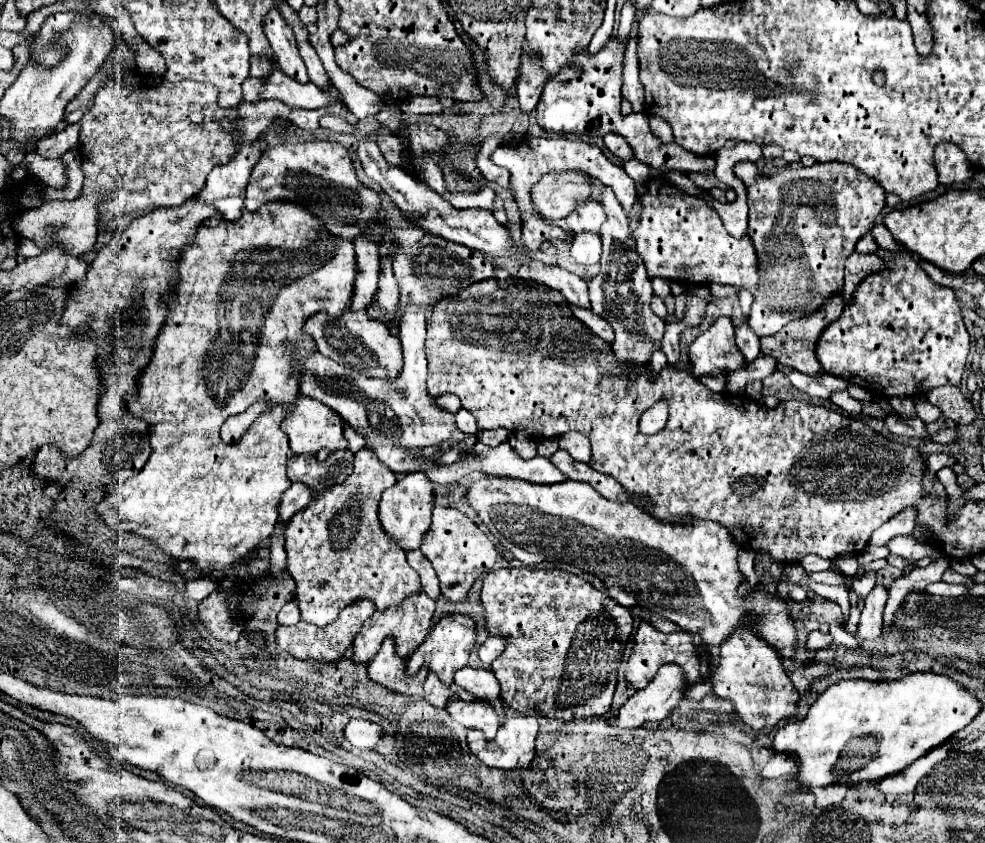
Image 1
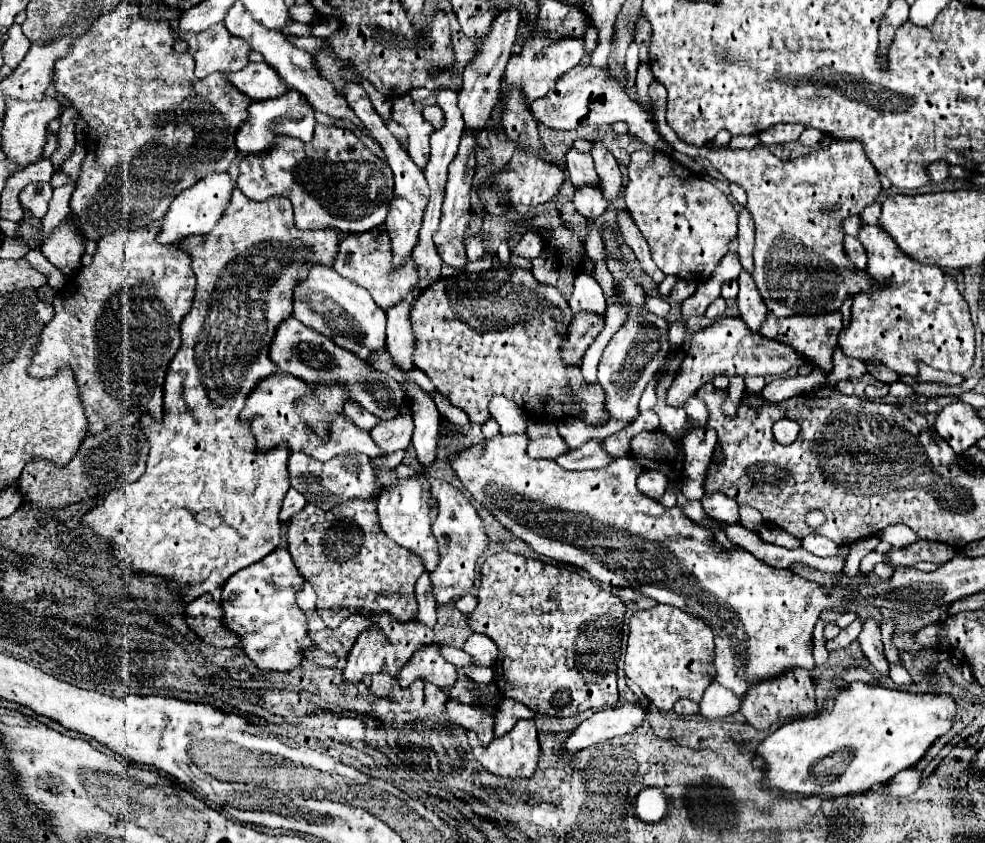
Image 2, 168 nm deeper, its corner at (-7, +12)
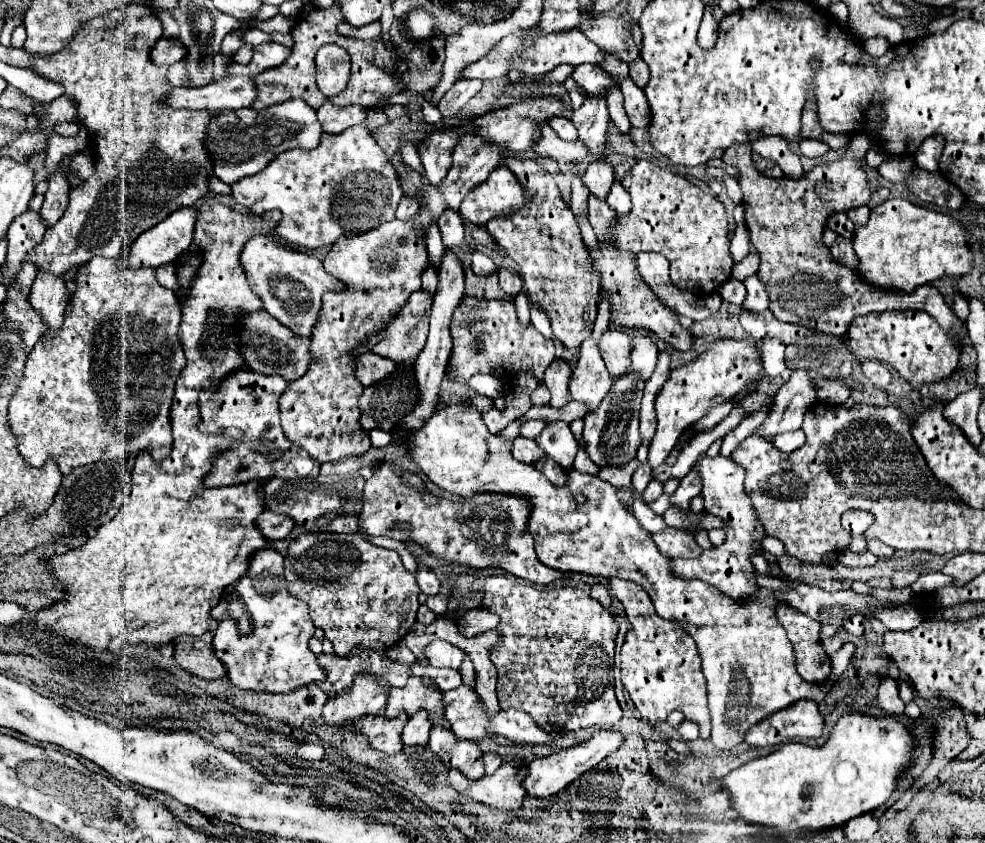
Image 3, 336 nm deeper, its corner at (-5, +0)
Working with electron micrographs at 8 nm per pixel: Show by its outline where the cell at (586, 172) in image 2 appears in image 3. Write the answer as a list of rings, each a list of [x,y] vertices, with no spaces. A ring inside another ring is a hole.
[[[543,124],[541,126],[541,140],[535,142],[533,146],[533,152],[543,156],[543,158],[551,158],[555,162],[563,162],[563,164],[569,164],[569,166],[577,166],[581,164],[589,152],[585,148],[583,142],[565,142],[561,140],[549,124]]]

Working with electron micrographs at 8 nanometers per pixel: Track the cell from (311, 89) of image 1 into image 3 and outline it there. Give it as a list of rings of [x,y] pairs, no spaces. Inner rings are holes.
[[[227,76],[225,80],[211,82],[199,88],[175,88],[167,104],[173,108],[189,108],[189,110],[239,110],[251,108],[257,100],[257,86],[251,76]]]

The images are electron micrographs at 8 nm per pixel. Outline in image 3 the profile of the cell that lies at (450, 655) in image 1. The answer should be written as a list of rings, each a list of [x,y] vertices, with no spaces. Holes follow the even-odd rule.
[[[411,676],[407,686],[389,690],[385,716],[395,718],[401,712],[405,712],[407,716],[413,716],[421,708],[425,708],[433,718],[439,720],[443,716],[443,712],[445,712],[443,692],[441,692],[439,686],[429,688],[429,684],[425,684],[425,678]]]

